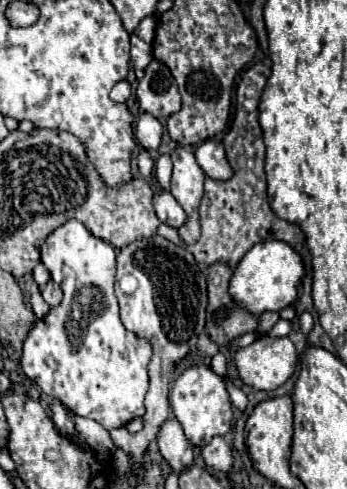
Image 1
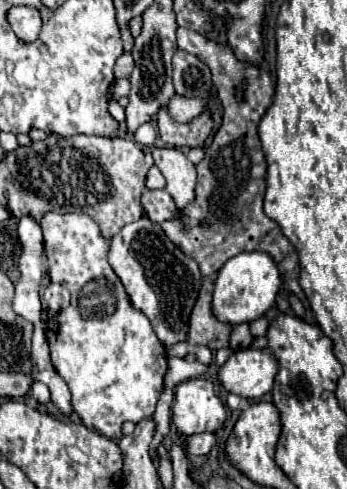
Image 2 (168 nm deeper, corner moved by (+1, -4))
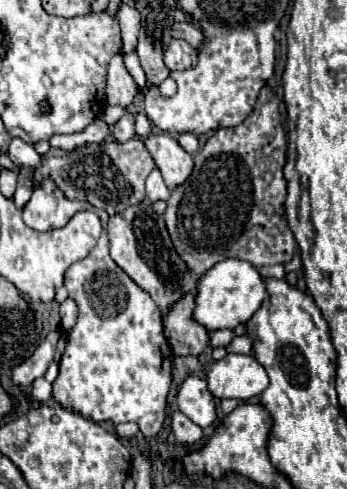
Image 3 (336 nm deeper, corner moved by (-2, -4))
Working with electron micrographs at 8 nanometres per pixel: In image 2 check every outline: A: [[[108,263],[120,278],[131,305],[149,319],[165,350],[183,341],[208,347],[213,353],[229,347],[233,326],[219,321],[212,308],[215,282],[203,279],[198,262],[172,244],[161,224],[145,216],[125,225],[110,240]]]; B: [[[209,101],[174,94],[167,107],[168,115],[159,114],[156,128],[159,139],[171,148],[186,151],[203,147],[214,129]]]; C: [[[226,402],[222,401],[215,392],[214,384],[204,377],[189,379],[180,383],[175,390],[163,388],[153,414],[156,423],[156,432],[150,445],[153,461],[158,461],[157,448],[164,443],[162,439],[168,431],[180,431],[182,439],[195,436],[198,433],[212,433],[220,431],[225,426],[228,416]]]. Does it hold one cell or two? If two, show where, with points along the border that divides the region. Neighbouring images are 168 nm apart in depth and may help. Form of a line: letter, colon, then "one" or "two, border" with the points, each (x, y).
A: two, border (203, 279), (195, 305), (191, 310), (187, 340)
B: two, border (207, 104), (199, 114), (183, 122), (179, 122), (168, 114)
C: two, border (174, 390), (170, 406), (170, 423), (173, 428)

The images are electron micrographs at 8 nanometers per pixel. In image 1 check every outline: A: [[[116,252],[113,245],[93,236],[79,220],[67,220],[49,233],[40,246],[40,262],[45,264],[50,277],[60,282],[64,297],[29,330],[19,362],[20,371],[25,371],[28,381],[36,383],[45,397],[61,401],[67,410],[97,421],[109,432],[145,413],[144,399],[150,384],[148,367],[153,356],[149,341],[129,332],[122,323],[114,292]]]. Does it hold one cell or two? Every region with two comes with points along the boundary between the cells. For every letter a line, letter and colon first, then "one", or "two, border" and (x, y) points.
A: one

